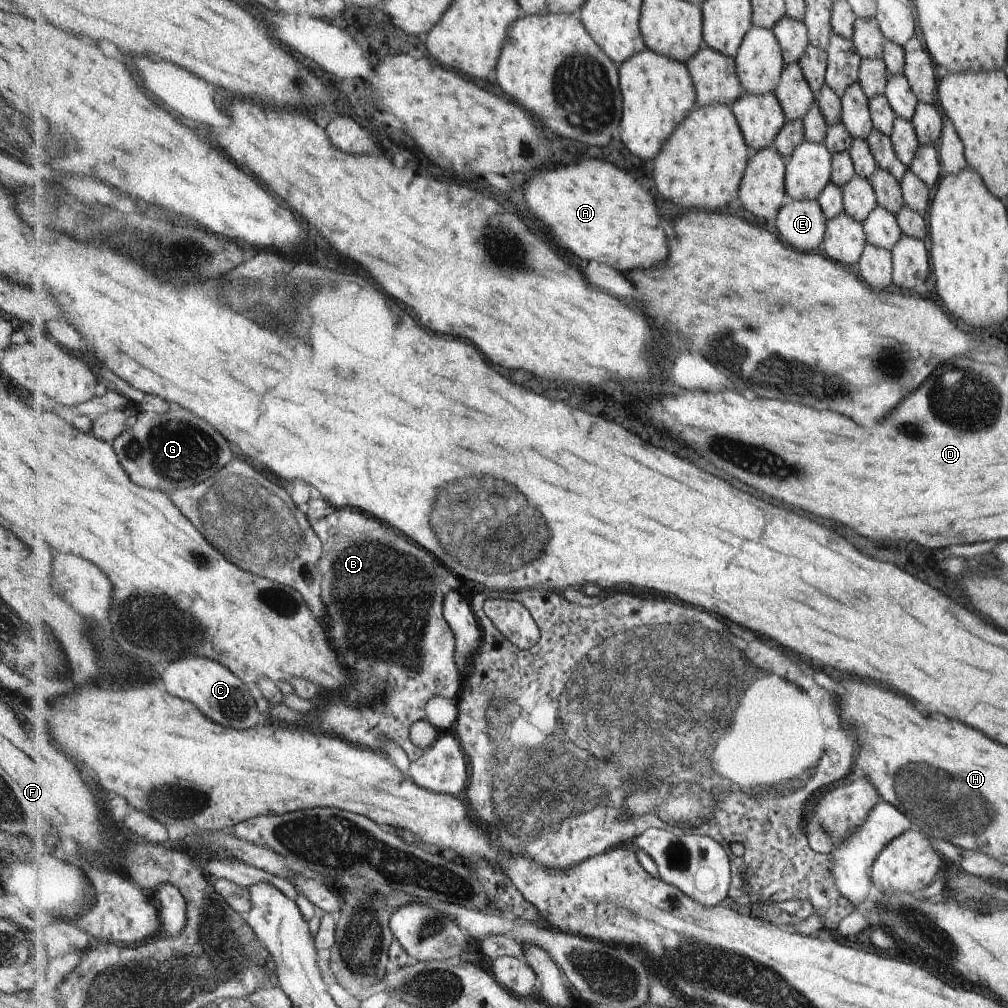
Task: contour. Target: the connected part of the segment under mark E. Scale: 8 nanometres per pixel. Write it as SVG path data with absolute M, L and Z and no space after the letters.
M788 198L776 216L776 228L781 236L800 251L819 251L826 235L828 219L819 201Z

